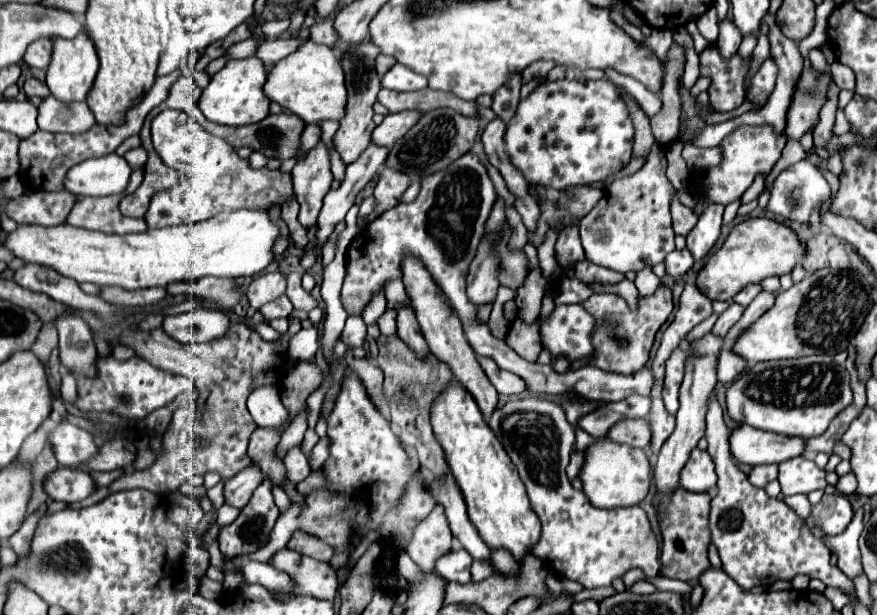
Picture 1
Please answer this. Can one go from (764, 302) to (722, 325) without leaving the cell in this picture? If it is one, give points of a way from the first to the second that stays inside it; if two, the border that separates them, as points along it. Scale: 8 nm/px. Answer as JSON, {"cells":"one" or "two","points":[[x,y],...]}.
{"cells":"two","points":[[725,336],[728,334],[728,331],[734,325],[736,325],[736,323],[738,323],[738,321],[743,317],[746,307]]}

